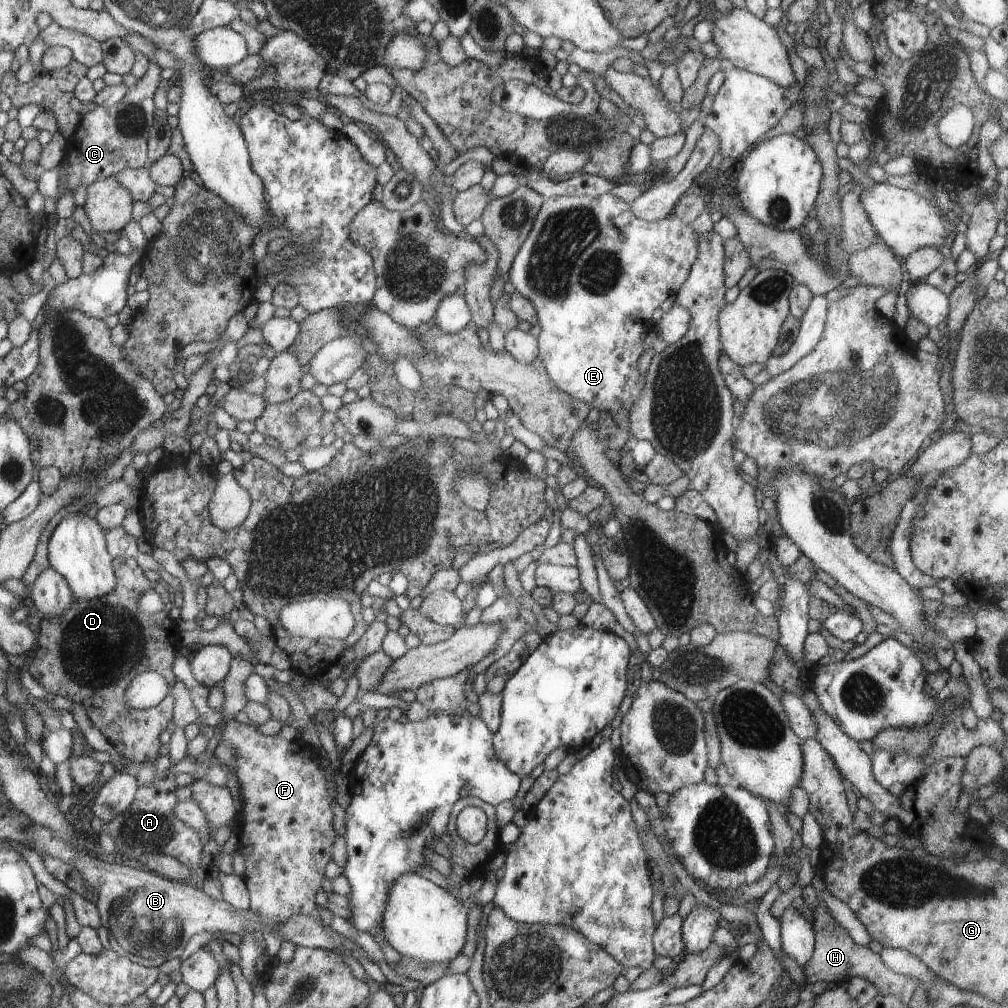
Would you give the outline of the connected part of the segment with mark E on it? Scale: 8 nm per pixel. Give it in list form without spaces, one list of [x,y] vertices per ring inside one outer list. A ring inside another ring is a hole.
[[[604,193],[600,196],[557,196],[545,199],[534,219],[532,230],[512,261],[507,278],[512,282],[516,292],[527,298],[536,309],[541,328],[540,334],[537,336],[539,357],[558,390],[579,400],[580,403],[588,405],[591,409],[596,408],[599,414],[608,412],[614,422],[622,416],[629,416],[633,405],[641,397],[645,385],[645,376],[638,369],[638,358],[645,351],[642,342],[644,336],[653,329],[652,313],[660,307],[664,300],[668,300],[673,294],[676,295],[689,277],[688,273],[693,267],[694,261],[697,261],[700,235],[701,231],[692,230],[690,226],[680,222],[673,214],[654,222],[639,219],[633,215],[631,203],[619,199],[612,193]]]

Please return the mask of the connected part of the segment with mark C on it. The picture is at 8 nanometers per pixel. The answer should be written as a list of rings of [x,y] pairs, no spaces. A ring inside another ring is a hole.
[[[150,61],[147,73],[139,81],[128,87],[126,96],[113,107],[96,107],[86,112],[79,125],[67,140],[67,148],[57,171],[66,172],[66,180],[59,182],[58,192],[72,194],[80,186],[88,186],[97,180],[117,174],[125,168],[139,169],[151,164],[148,158],[148,139],[156,116],[154,92],[162,78],[161,67],[156,61]]]

